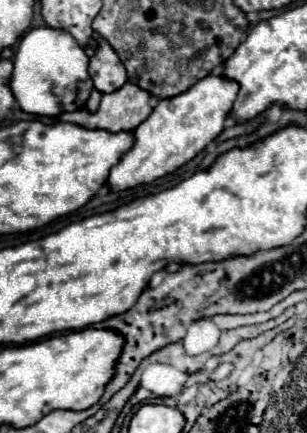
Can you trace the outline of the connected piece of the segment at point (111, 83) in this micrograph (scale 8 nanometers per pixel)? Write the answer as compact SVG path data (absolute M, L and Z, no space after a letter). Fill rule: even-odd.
M94 34L94 38L98 40L98 48L96 48L96 54L90 58L88 72L94 80L96 90L100 90L102 94L114 92L128 82L126 68L116 56L116 52L98 34Z

